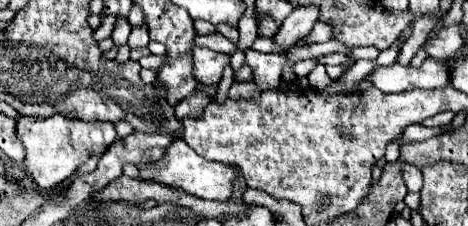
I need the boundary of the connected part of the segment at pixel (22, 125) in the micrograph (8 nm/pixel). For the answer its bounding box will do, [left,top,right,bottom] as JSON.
[16,114,116,190]

